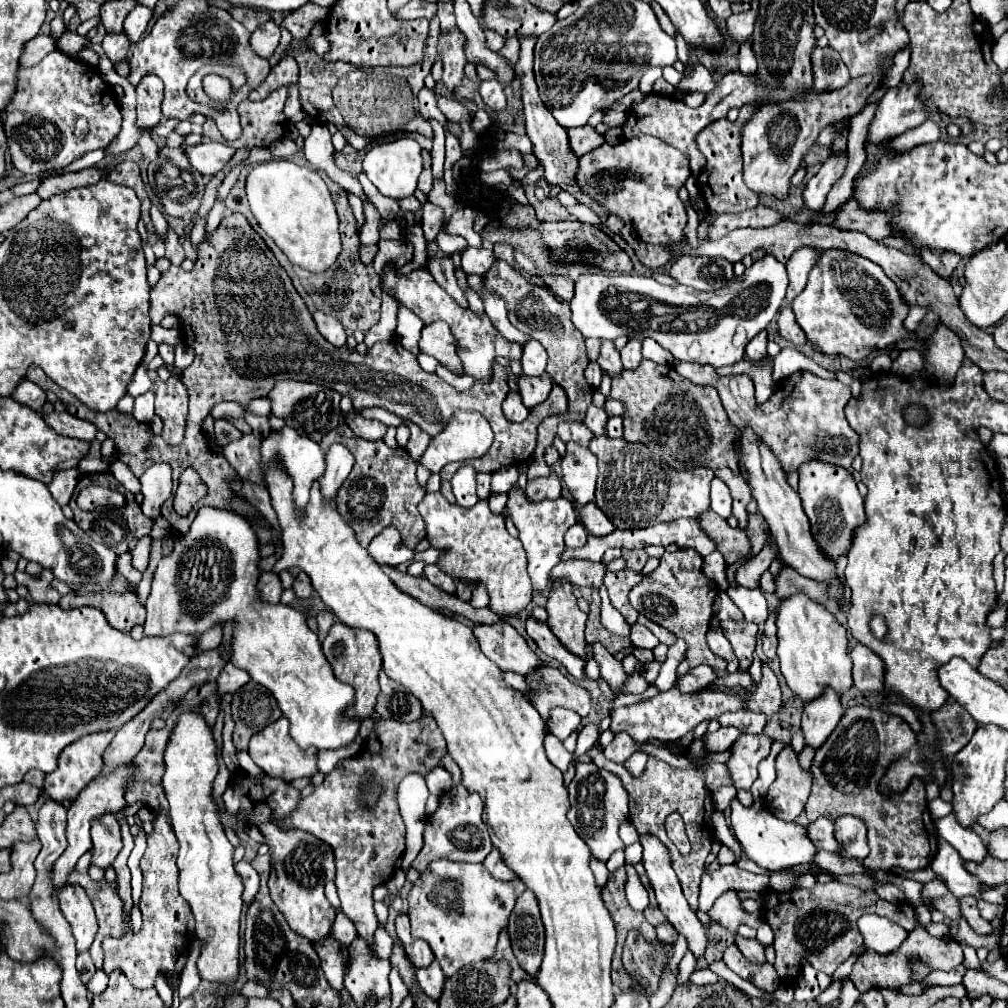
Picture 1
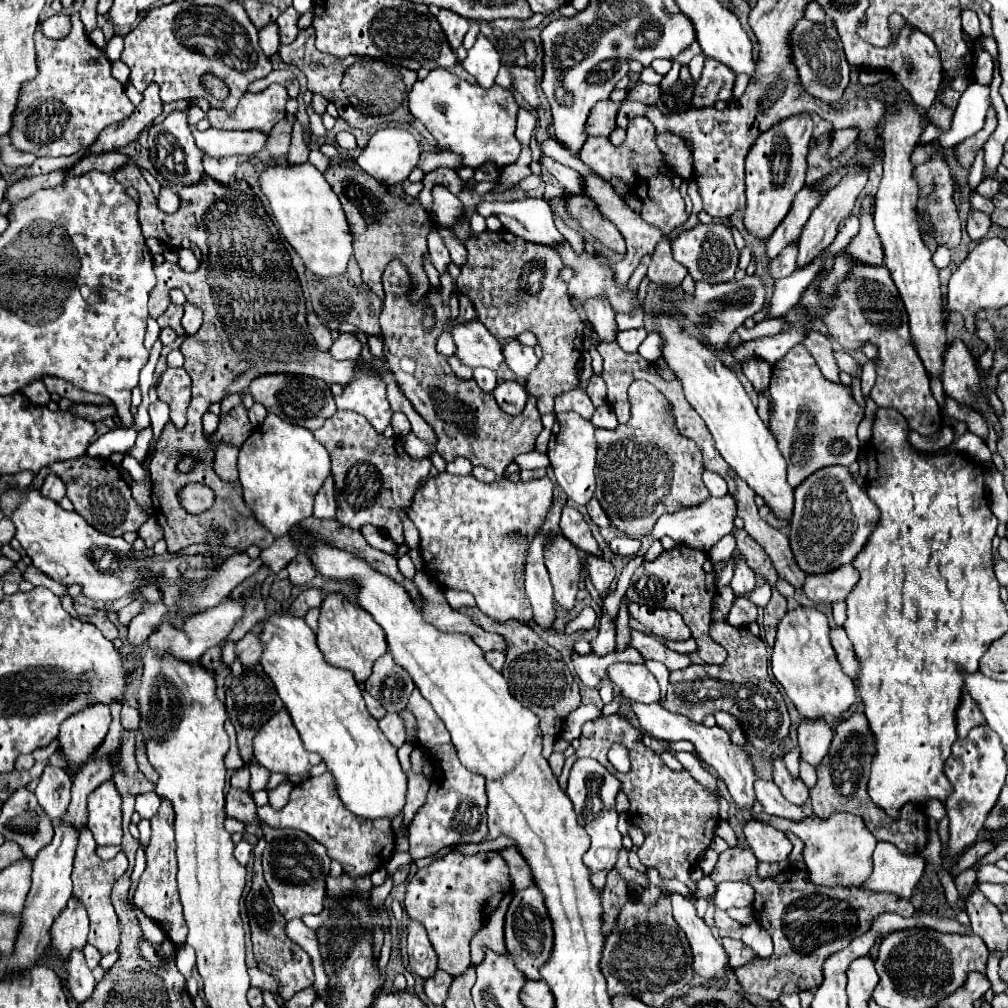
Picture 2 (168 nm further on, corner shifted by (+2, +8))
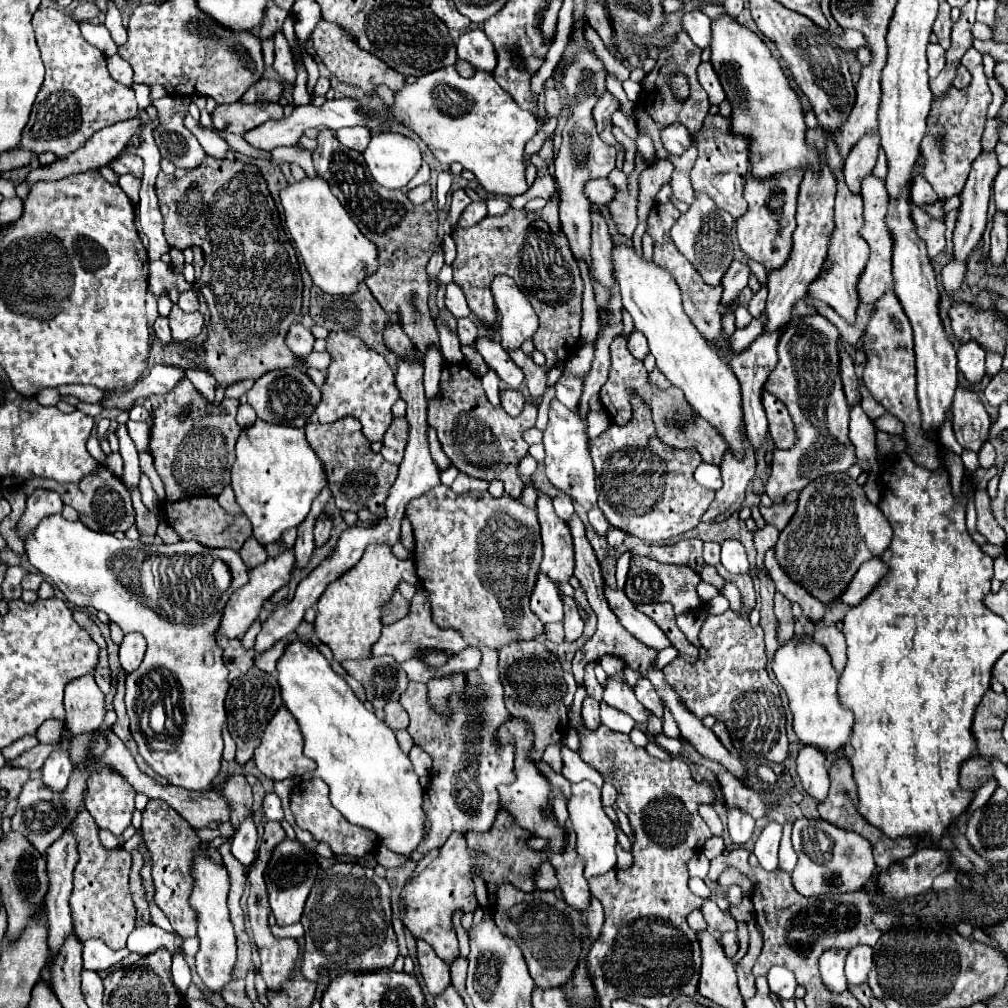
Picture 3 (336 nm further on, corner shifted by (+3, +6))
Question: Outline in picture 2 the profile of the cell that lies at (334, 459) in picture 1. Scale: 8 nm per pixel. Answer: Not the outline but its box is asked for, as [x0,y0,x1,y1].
[314,477,336,519]

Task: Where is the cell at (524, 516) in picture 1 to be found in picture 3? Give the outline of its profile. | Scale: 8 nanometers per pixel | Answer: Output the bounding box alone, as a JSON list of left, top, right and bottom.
[531,571,563,625]

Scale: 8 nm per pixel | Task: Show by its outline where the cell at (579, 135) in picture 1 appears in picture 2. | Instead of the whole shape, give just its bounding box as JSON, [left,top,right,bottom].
[588,101,622,137]

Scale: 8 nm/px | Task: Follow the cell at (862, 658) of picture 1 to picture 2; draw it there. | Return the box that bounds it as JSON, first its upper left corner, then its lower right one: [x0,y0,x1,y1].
[830,627,858,677]

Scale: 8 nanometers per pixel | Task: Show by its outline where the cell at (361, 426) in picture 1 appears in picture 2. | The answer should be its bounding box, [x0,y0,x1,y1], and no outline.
[334,331,392,433]

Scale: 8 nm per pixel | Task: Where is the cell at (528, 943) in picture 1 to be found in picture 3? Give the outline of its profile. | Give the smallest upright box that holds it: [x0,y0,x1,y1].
[495,885,583,987]

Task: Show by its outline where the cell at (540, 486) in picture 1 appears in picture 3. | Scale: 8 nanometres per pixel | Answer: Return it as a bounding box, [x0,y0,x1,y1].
[405,483,543,649]

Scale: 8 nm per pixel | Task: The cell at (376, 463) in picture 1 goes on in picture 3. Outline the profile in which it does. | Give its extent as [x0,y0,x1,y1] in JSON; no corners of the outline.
[305,415,399,519]

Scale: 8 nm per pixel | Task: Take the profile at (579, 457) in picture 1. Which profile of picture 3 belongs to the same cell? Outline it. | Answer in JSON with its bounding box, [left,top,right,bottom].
[543,399,597,511]

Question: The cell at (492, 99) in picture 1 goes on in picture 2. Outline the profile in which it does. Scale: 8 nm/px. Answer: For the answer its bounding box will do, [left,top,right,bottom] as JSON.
[462,33,500,87]

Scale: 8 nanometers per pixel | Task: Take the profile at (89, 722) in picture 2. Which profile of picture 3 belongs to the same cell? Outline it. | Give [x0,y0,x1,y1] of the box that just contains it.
[65,675,105,737]

